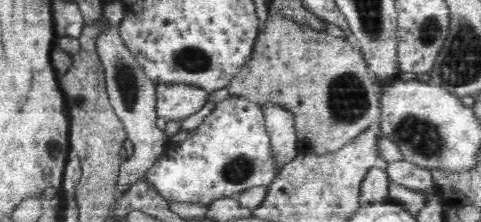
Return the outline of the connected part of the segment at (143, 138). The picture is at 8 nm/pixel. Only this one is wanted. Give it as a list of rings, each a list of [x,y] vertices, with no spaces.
[[[109,25],[99,30],[95,50],[104,68],[106,92],[115,115],[125,129],[127,142],[133,145],[133,155],[127,158],[120,167],[120,177],[116,191],[122,196],[131,186],[137,185],[146,172],[163,155],[165,140],[164,131],[157,128],[156,85],[139,65],[131,50],[125,46],[116,26]]]

